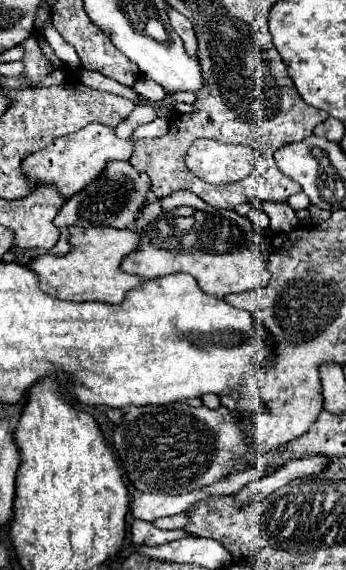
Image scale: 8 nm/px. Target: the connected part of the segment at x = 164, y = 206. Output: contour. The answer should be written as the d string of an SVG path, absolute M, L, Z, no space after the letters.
M171 193L149 203L137 217L133 229L139 235L139 245L121 263L121 269L141 279L189 273L205 293L215 297L259 289L267 285L271 273L265 267L265 255L251 241L249 227L253 227L249 217L209 207L195 193Z

